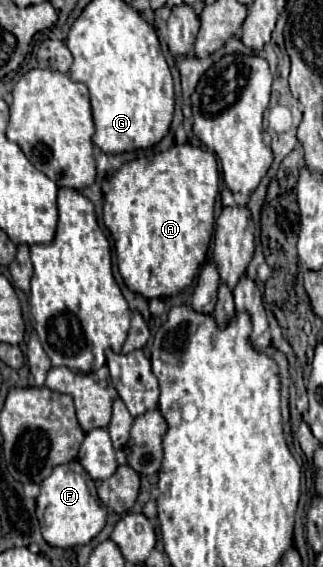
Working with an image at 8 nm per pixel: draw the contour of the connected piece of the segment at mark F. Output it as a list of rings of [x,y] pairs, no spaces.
[[[78,460],[56,466],[52,474],[40,484],[36,510],[38,510],[38,522],[44,540],[56,548],[86,546],[106,524],[106,508],[90,492],[88,474]]]

